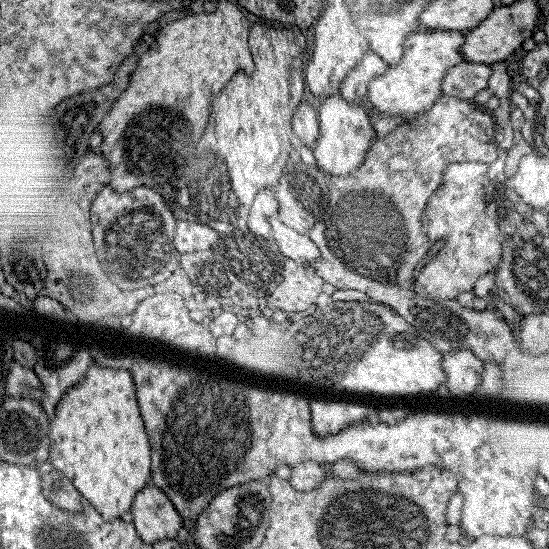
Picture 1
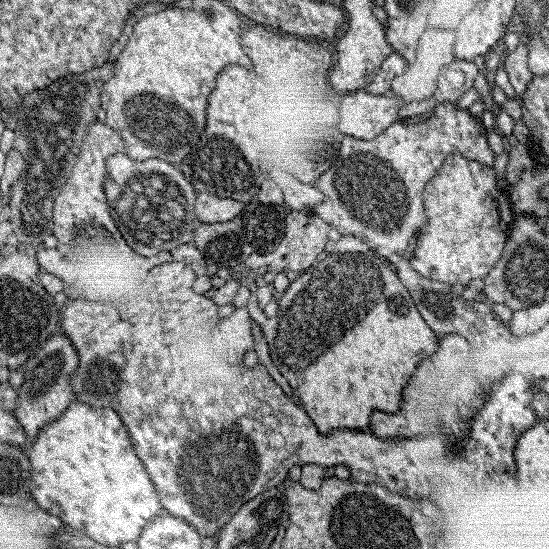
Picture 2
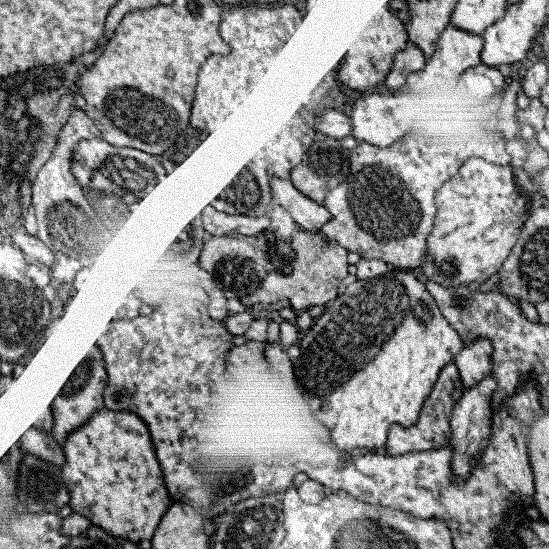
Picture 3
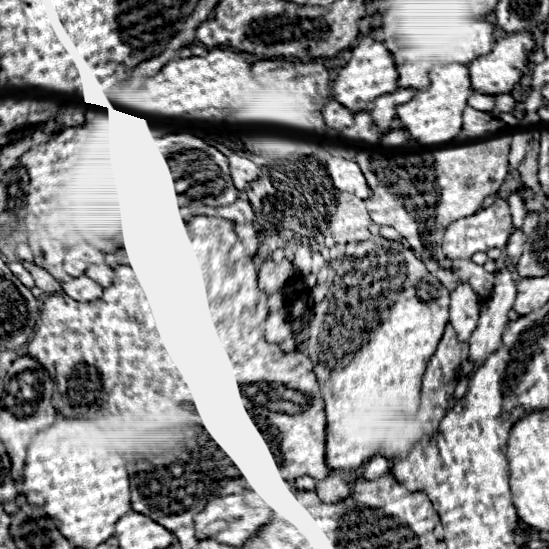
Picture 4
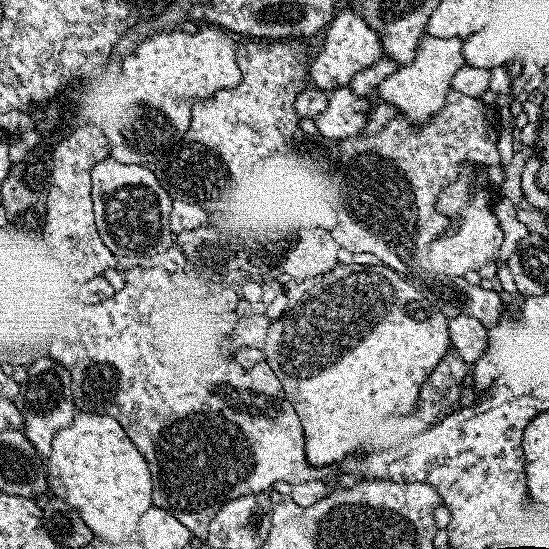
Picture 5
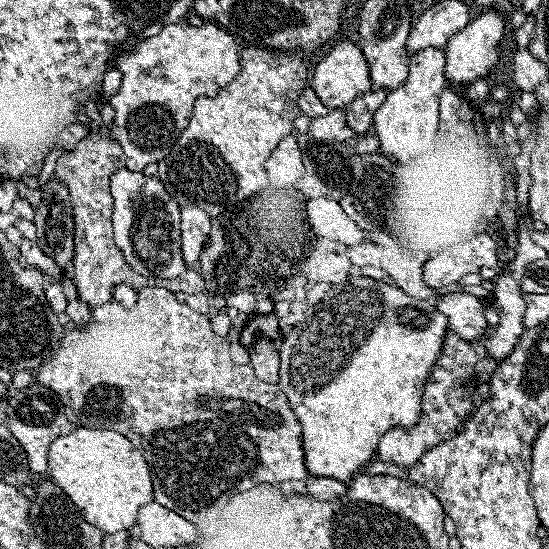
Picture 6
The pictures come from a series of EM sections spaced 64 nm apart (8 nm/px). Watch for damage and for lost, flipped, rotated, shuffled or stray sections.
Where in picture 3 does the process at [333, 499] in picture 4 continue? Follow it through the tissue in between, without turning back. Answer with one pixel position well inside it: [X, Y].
[312, 493]

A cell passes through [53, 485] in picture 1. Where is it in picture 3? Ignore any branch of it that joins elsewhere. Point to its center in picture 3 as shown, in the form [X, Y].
[76, 525]

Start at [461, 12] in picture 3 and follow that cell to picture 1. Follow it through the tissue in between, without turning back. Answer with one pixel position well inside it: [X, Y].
[462, 7]

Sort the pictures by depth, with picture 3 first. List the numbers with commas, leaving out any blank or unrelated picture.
3, 2, 1, 5, 4, 6

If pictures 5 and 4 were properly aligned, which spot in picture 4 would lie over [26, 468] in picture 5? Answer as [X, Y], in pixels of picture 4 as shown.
[0, 472]

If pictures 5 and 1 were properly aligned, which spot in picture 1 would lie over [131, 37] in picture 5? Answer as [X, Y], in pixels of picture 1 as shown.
[152, 33]

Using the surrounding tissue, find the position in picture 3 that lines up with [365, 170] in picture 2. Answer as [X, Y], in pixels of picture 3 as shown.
[381, 184]

